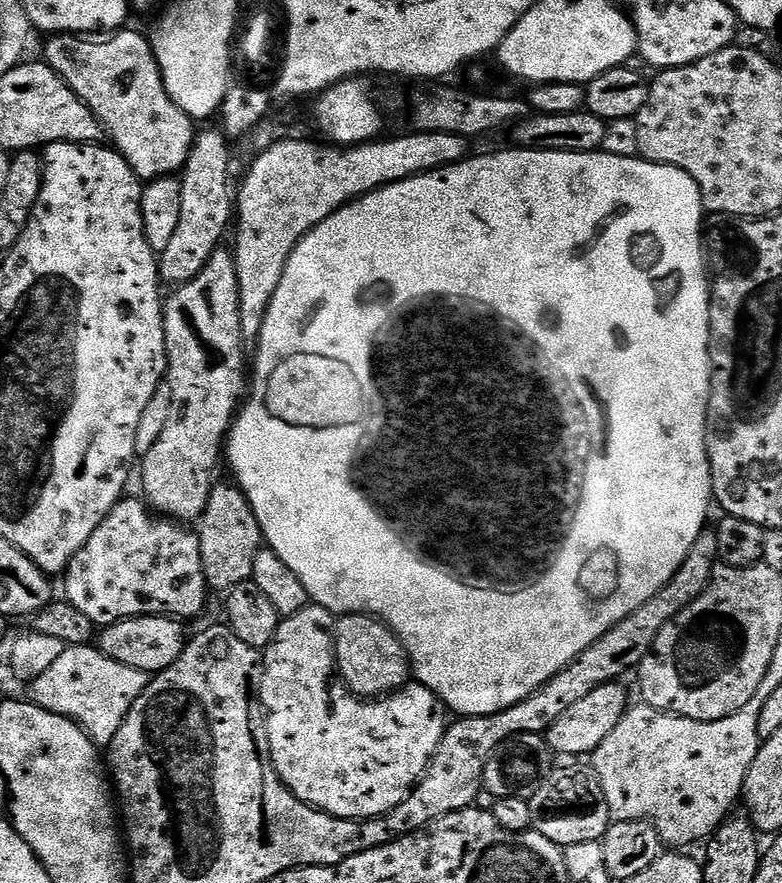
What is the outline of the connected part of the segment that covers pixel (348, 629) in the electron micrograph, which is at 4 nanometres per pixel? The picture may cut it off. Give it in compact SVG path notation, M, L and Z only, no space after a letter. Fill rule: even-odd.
M345 613L335 621L332 633L338 674L353 695L378 698L409 683L412 675L408 652L385 622L367 613Z

